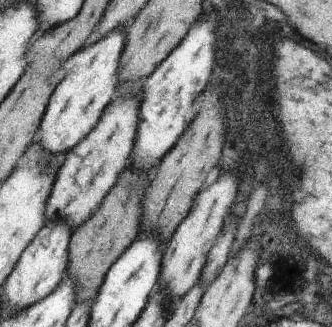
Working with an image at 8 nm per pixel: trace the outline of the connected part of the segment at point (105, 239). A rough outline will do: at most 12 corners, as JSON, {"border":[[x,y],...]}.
{"border":[[126,169],[74,229],[67,275],[97,297],[142,233],[152,178]]}

